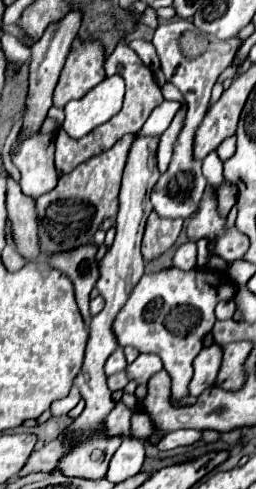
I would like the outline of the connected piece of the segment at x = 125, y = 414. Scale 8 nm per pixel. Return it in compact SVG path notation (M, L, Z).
M117 402L115 410L107 416L105 432L109 436L113 436L113 434L125 434L125 436L129 436L129 418L131 418L131 410L123 402Z

